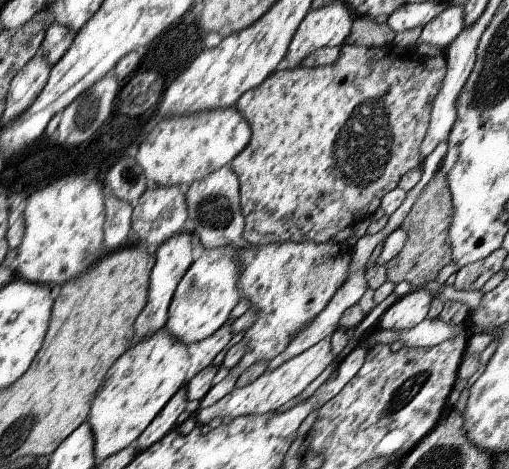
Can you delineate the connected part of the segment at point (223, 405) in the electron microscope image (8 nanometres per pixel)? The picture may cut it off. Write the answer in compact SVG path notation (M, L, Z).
M329 336L299 355L288 359L274 370L265 371L251 384L242 388L233 388L231 393L222 397L217 403L206 408L200 407L198 412L194 414L193 421L200 426L206 427L214 417L234 418L247 414L275 412L281 405L285 405L287 401L291 401L296 395L299 395L313 380L317 380L321 373L327 369L327 365L334 359L335 357L331 350L331 336Z

